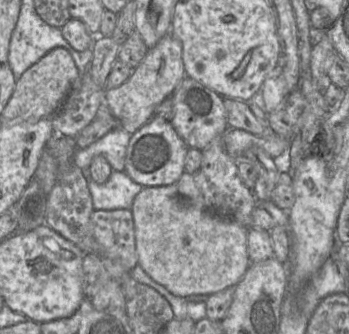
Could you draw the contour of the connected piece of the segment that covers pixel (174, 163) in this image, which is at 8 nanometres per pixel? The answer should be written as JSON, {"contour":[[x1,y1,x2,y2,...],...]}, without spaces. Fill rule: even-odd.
{"contour":[[152,117,130,139,125,157,125,172,143,187,176,184,185,172,185,158,189,147,177,134,171,122]]}

